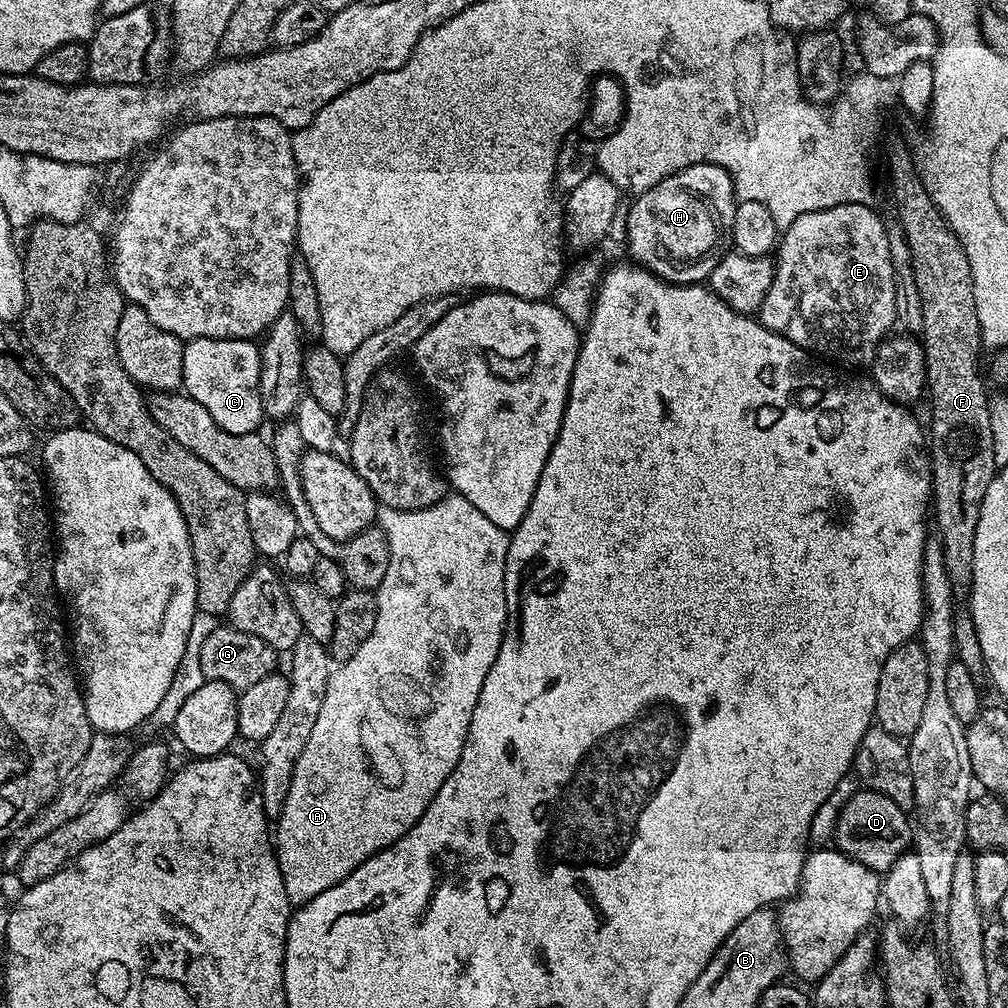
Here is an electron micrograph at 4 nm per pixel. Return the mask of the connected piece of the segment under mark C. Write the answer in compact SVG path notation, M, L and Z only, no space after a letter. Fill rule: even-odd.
M198 338L197 340L189 340L184 345L184 357L182 358L182 366L184 367L183 391L192 396L194 402L202 402L202 406L206 406L207 412L210 413L210 418L214 418L214 422L218 422L218 426L222 426L222 430L226 430L230 434L250 434L257 431L261 427L259 424L265 423L266 420L260 397L260 348L254 345L252 340L219 340L218 338Z

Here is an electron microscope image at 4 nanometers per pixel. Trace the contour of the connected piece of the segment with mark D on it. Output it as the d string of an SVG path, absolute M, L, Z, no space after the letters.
M857 790L845 802L834 835L835 847L841 852L881 874L887 872L902 853L909 851L913 840L914 828L909 813L898 807L886 794L871 790Z

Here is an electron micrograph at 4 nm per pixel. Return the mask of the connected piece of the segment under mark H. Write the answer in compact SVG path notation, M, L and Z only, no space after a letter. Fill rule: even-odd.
M695 164L667 176L658 186L639 193L631 201L626 247L633 261L647 272L653 272L666 284L698 284L707 281L708 275L722 262L730 250L734 214L736 213L736 191L730 174L717 164Z

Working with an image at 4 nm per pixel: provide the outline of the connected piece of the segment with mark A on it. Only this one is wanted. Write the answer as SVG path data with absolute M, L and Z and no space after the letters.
M448 494L434 506L422 510L381 507L376 513L375 523L388 539L390 566L386 566L386 578L382 578L379 588L374 592L376 617L373 632L368 634L348 661L337 663L333 667L326 682L326 698L322 698L322 710L318 710L318 722L314 722L314 730L310 730L306 746L302 746L298 762L294 762L286 802L274 824L276 861L280 867L282 882L286 886L288 903L292 906L302 905L310 898L322 894L322 890L330 890L330 886L341 884L359 864L366 862L366 858L398 842L398 838L405 836L420 821L422 814L426 814L426 806L430 806L434 794L442 790L442 782L450 778L454 766L458 766L458 758L462 758L470 714L474 714L478 694L482 694L482 682L486 682L486 674L490 674L490 666L494 666L494 658L498 658L498 646L502 646L502 638L508 625L504 571L510 536L494 526L494 522L490 522L490 518L486 518L486 514L478 510L478 506L466 502L466 498Z

